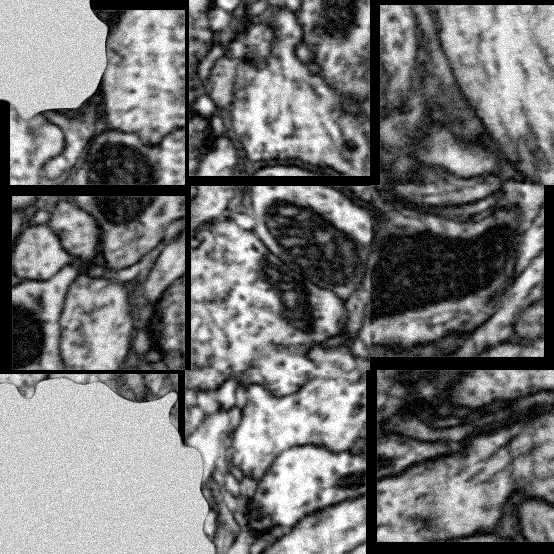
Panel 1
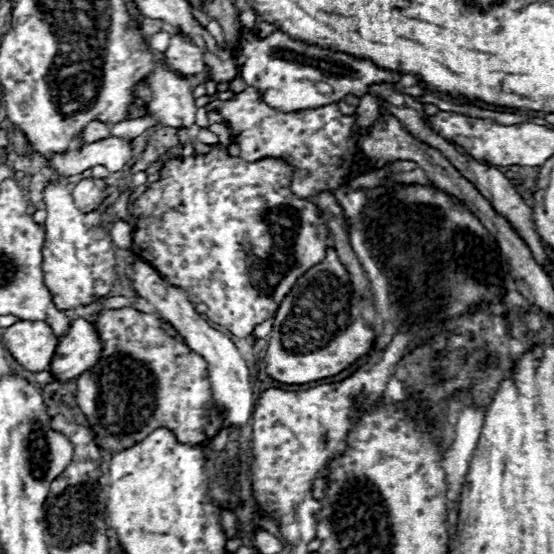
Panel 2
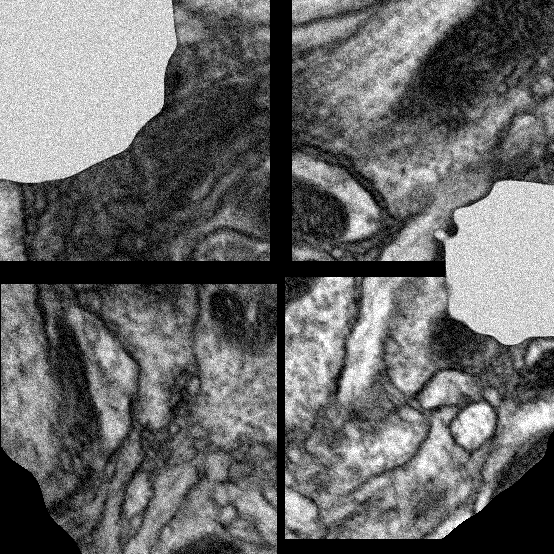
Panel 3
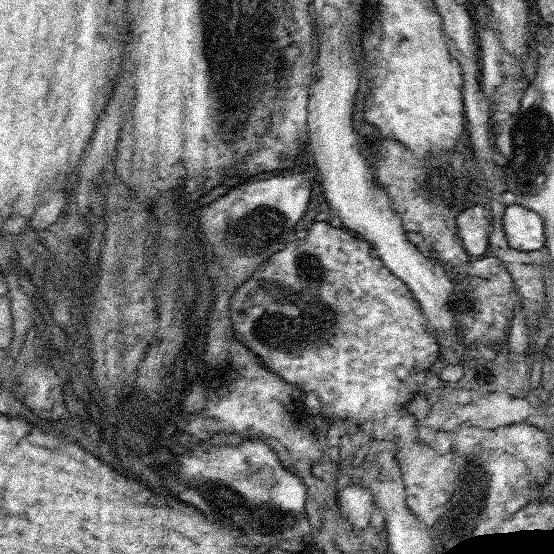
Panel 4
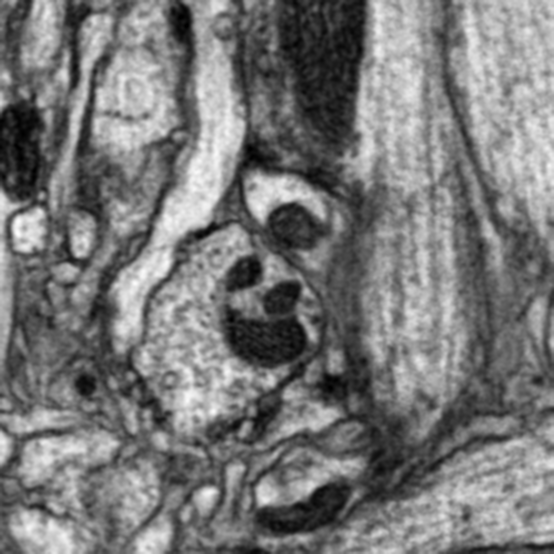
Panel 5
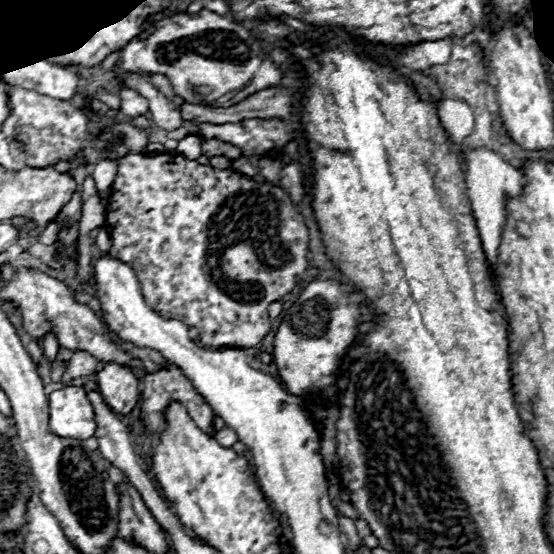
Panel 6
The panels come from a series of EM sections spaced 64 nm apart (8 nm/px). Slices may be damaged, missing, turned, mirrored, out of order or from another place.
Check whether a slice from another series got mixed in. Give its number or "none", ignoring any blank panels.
none

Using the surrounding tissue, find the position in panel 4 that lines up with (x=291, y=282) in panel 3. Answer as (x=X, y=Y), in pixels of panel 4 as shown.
(x=304, y=278)

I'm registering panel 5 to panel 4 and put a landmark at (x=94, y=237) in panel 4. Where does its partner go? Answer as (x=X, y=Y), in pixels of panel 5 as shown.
(x=465, y=241)

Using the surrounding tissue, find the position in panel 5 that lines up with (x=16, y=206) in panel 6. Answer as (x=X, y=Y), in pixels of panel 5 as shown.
(x=62, y=443)

